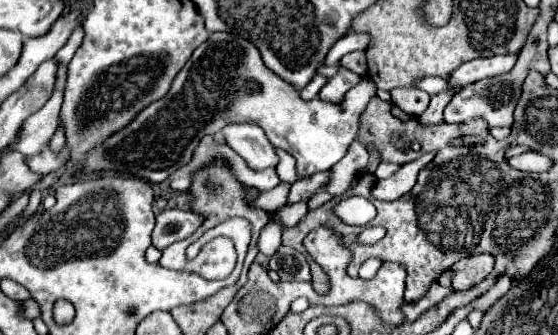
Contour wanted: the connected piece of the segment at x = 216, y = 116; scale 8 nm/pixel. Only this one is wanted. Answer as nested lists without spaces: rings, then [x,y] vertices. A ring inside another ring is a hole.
[[[211,33],[209,39],[193,51],[187,65],[175,77],[169,93],[163,99],[145,107],[129,125],[125,125],[125,129],[113,133],[109,139],[93,147],[85,155],[79,173],[111,171],[115,175],[125,175],[125,177],[133,175],[149,183],[161,183],[175,169],[191,161],[191,155],[197,149],[197,143],[201,141],[203,135],[219,133],[229,123],[255,123],[265,131],[267,139],[275,147],[281,147],[283,151],[295,157],[297,175],[307,177],[307,175],[331,169],[347,153],[347,147],[351,141],[355,141],[355,135],[359,129],[359,115],[365,111],[373,95],[375,95],[375,85],[369,81],[369,77],[363,77],[359,85],[351,87],[347,95],[343,97],[343,101],[337,105],[323,99],[301,101],[299,93],[291,89],[291,85],[285,85],[285,81],[275,77],[275,73],[271,73],[263,65],[261,53],[251,41],[233,33]]]

